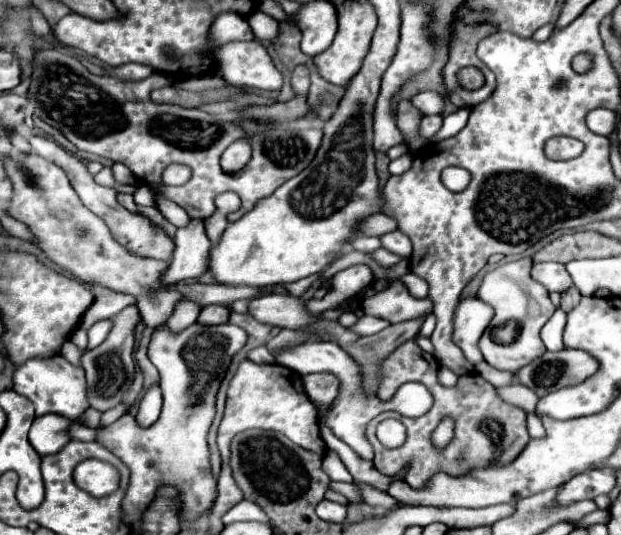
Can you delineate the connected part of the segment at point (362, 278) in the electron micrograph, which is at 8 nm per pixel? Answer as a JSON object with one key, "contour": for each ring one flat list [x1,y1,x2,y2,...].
{"contour":[[366,264,350,266,332,278,332,294,328,292,322,300,314,300,312,310,318,314,324,310,332,310,334,306,340,306,348,296,364,292,370,286,370,282,372,282,372,270]]}

